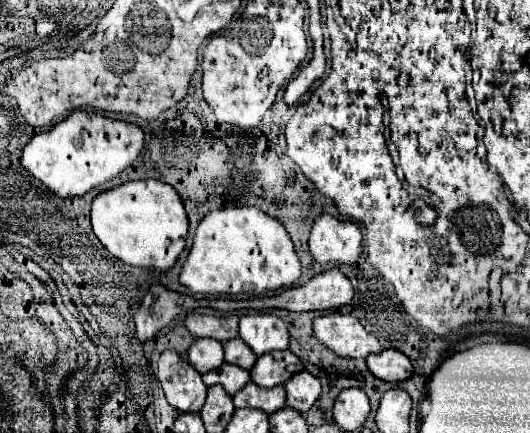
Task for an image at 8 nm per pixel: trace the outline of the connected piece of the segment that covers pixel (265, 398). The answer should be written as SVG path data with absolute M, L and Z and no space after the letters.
M250 381L232 399L234 407L254 407L266 413L274 413L286 405L286 389L284 387L264 389Z

